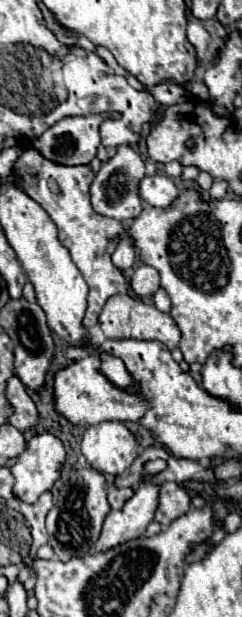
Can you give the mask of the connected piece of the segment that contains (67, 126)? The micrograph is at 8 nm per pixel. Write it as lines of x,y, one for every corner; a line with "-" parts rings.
117,112
102,113
92,116
66,117
54,126
50,126
40,138
32,142
32,148
36,148
44,158
64,164
64,166
78,166
78,164
90,164
90,160
96,156
96,148
100,145
100,124
107,118
119,118

